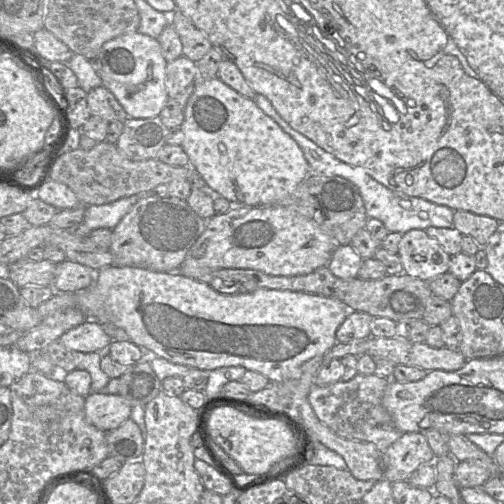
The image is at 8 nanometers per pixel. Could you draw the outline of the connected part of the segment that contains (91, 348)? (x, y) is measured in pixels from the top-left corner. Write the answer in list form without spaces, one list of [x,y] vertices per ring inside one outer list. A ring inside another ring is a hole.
[[[86,320],[65,332],[59,341],[71,351],[96,352],[109,346],[112,338],[97,321]]]

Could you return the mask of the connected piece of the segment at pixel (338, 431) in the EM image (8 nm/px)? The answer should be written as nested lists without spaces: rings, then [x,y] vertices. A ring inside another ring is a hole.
[[[358,373],[349,381],[341,380],[327,386],[314,385],[308,395],[308,401],[317,418],[336,435],[353,441],[373,443],[380,452],[384,452],[405,433],[396,428],[382,404],[385,389],[391,380],[375,374]]]

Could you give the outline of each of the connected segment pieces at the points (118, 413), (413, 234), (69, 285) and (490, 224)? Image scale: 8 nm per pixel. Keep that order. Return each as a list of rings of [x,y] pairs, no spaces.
[[[90,392],[85,397],[85,417],[88,423],[108,432],[130,418],[132,406],[119,394]]]
[[[412,229],[402,235],[398,256],[402,262],[404,273],[423,281],[430,281],[448,272],[451,258],[438,240],[428,236],[424,229]]]
[[[68,259],[56,265],[56,274],[52,285],[55,292],[77,292],[87,289],[94,282],[94,273],[97,271],[85,265]]]
[[[457,210],[454,211],[453,226],[462,234],[472,237],[479,247],[484,248],[496,231],[499,221],[485,215]]]

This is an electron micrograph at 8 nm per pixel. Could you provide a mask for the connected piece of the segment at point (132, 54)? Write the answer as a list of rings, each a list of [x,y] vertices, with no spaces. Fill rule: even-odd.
[[[140,32],[126,33],[105,42],[98,55],[88,59],[102,80],[102,85],[116,98],[128,118],[159,116],[168,99],[165,86],[167,61],[157,39]]]

